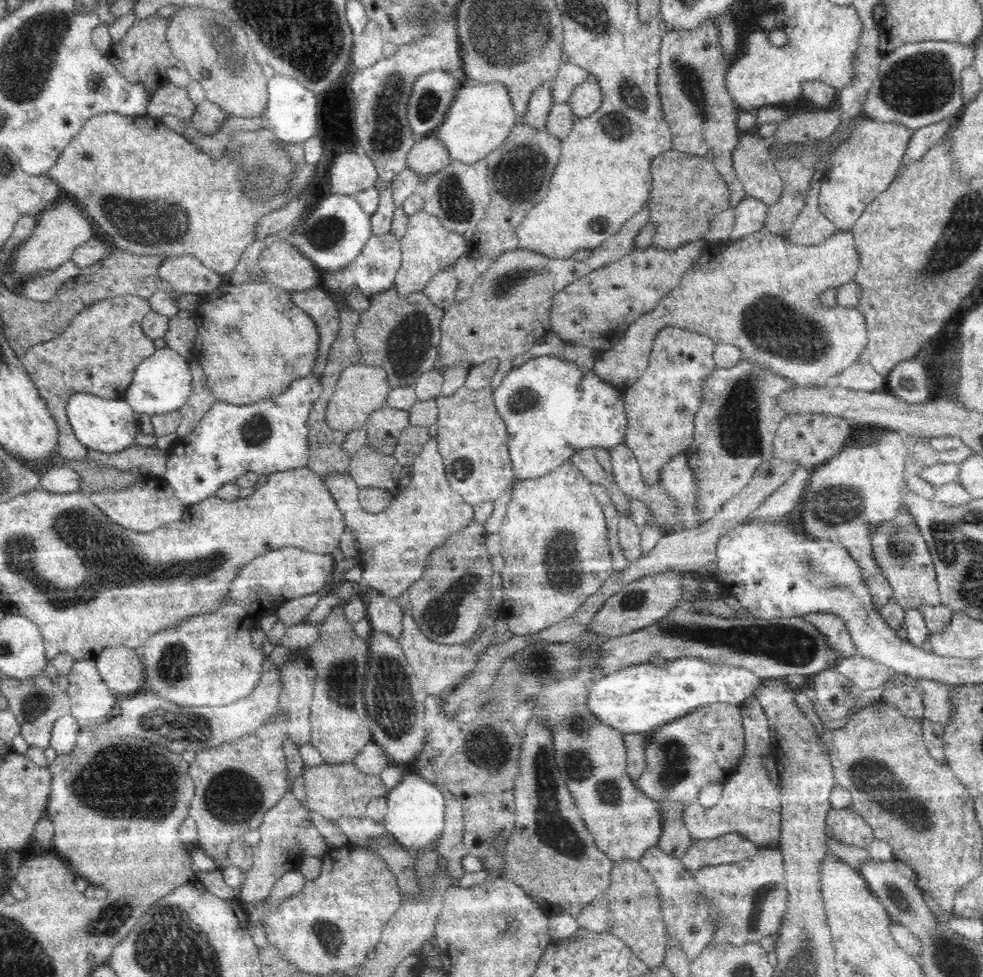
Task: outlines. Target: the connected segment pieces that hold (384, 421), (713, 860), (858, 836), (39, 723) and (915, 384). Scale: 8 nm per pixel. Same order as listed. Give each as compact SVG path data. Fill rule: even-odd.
M384 405L379 410L372 412L365 423L366 433L368 433L366 445L384 454L392 455L400 433L408 425L408 411L394 410Z
M728 833L712 840L693 840L682 856L683 868L691 875L704 866L732 864L751 859L764 846L758 846L737 833Z
M837 809L827 815L829 836L842 843L868 849L875 836L872 827L854 809Z
M45 672L34 679L17 680L2 676L1 692L9 700L9 709L16 715L17 721L21 726L21 735L29 747L38 747L45 751L51 746L51 732L54 723L64 715L71 714L71 698L68 696L67 690L60 688L59 682L48 679Z
M908 359L900 361L886 377L886 388L910 404L924 404L933 398L933 390L926 382L922 363Z

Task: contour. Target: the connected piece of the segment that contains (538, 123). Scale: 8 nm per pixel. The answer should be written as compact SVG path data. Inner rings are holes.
M548 81L534 90L530 97L526 114L517 118L519 124L530 125L536 129L545 128L554 104L552 86L553 83Z

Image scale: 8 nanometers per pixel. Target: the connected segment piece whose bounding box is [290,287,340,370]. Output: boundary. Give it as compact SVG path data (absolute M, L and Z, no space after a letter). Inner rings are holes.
M314 287L305 291L292 291L292 301L300 309L306 311L308 316L314 319L318 333L320 333L320 360L316 362L318 368L322 370L327 363L327 356L332 343L338 338L340 332L339 308L336 307L334 300L330 298L328 291L321 287Z

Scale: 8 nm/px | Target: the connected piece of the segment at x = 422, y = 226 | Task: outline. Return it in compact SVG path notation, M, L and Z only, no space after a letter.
M420 210L409 217L409 223L404 236L400 239L401 266L396 274L395 287L398 295L407 297L416 291L423 291L428 281L432 280L438 272L454 268L456 260L467 252L467 241L463 235L452 232L440 222L432 213Z

